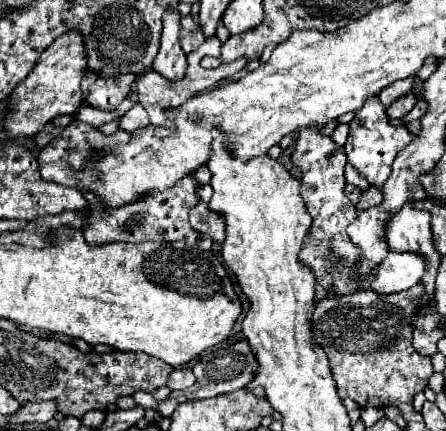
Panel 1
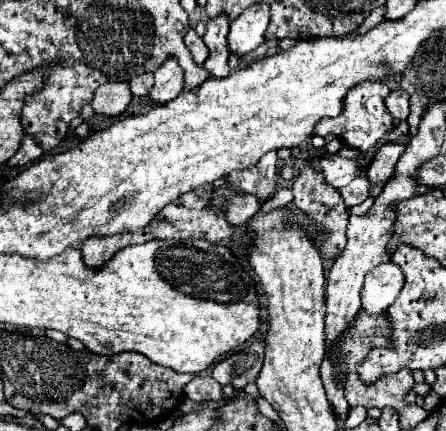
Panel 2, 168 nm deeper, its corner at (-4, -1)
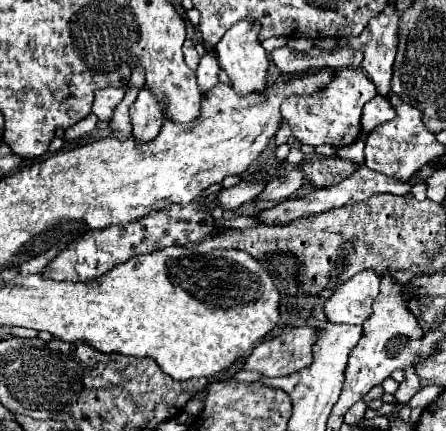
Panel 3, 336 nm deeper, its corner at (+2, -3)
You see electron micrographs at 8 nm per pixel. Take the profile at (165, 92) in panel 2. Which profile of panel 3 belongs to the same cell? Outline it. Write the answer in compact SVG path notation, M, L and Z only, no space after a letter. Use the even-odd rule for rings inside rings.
M142 87L138 93L138 99L130 107L130 117L132 117L132 127L134 135L138 141L150 141L158 135L166 111L164 111L164 101L160 101L150 87Z

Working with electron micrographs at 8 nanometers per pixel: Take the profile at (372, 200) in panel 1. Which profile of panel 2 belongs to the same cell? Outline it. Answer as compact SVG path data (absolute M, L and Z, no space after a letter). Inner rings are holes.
M388 143L378 149L378 155L374 155L374 161L366 171L366 177L372 183L372 189L370 189L372 197L380 195L384 183L392 177L394 167L404 151L406 151L406 143Z

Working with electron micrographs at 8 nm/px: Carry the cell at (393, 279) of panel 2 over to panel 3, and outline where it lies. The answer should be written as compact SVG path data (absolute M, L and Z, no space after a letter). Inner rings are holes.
M372 269L356 273L348 281L340 283L336 293L324 305L330 321L362 325L370 313L372 303L380 295L380 275Z

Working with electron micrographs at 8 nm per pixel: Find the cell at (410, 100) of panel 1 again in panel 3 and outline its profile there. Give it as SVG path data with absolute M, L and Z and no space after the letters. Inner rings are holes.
M376 95L372 101L364 105L364 133L370 133L374 127L392 121L396 117L396 109L388 95Z

